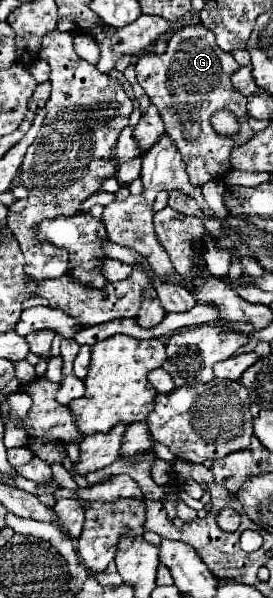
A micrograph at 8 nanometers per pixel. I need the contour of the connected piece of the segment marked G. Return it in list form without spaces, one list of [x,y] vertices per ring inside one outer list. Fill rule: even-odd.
[[[186,25],[178,29],[162,55],[146,53],[136,61],[136,79],[150,95],[150,101],[158,107],[166,135],[176,143],[184,157],[190,181],[202,187],[208,181],[216,181],[226,175],[230,167],[232,149],[248,143],[254,131],[246,123],[246,97],[232,87],[230,77],[240,69],[236,59],[216,45],[214,33],[204,25]],[[228,109],[238,121],[242,121],[242,131],[234,137],[220,137],[210,127],[210,115]]]

